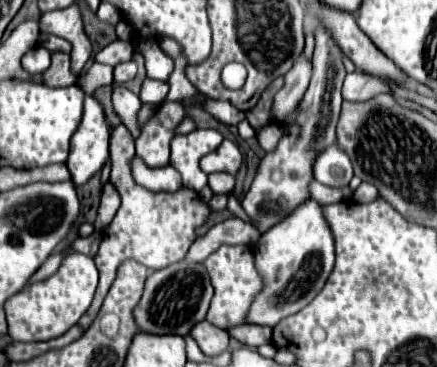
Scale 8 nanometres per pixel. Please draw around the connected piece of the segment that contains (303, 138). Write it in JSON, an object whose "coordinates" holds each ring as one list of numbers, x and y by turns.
{"coordinates":[[321,24,315,28,315,54,313,54,313,78,309,90,303,96,299,116,283,128,283,138,273,152,267,152,259,164,257,176,245,194,241,206,245,214,255,222,255,228,263,234,283,218,287,218,295,208,311,198,309,184,313,182,313,162,317,156,329,148,337,136,335,126,341,110,341,84,345,78,343,52,331,38,327,28]]}

